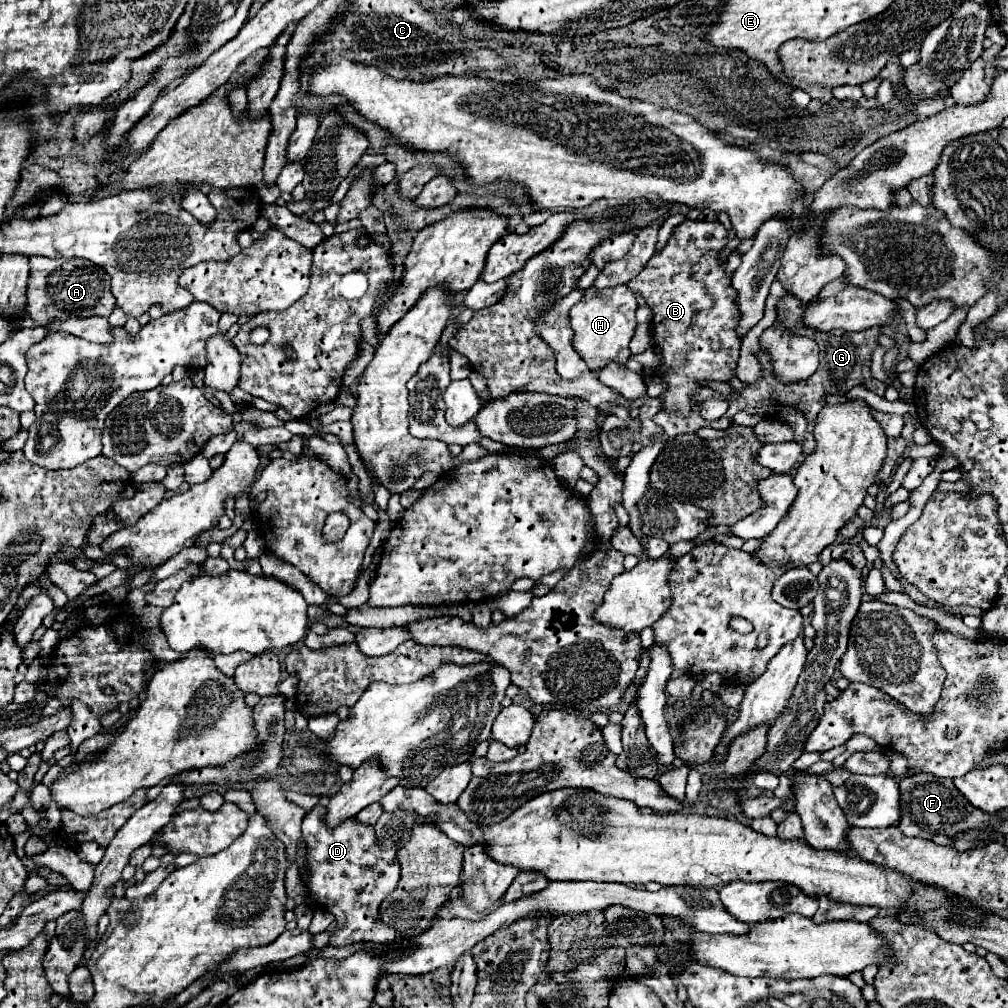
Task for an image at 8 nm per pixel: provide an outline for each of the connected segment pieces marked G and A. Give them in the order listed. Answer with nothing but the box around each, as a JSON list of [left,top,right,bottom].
[[653,294,885,464],[27,256,115,326]]

